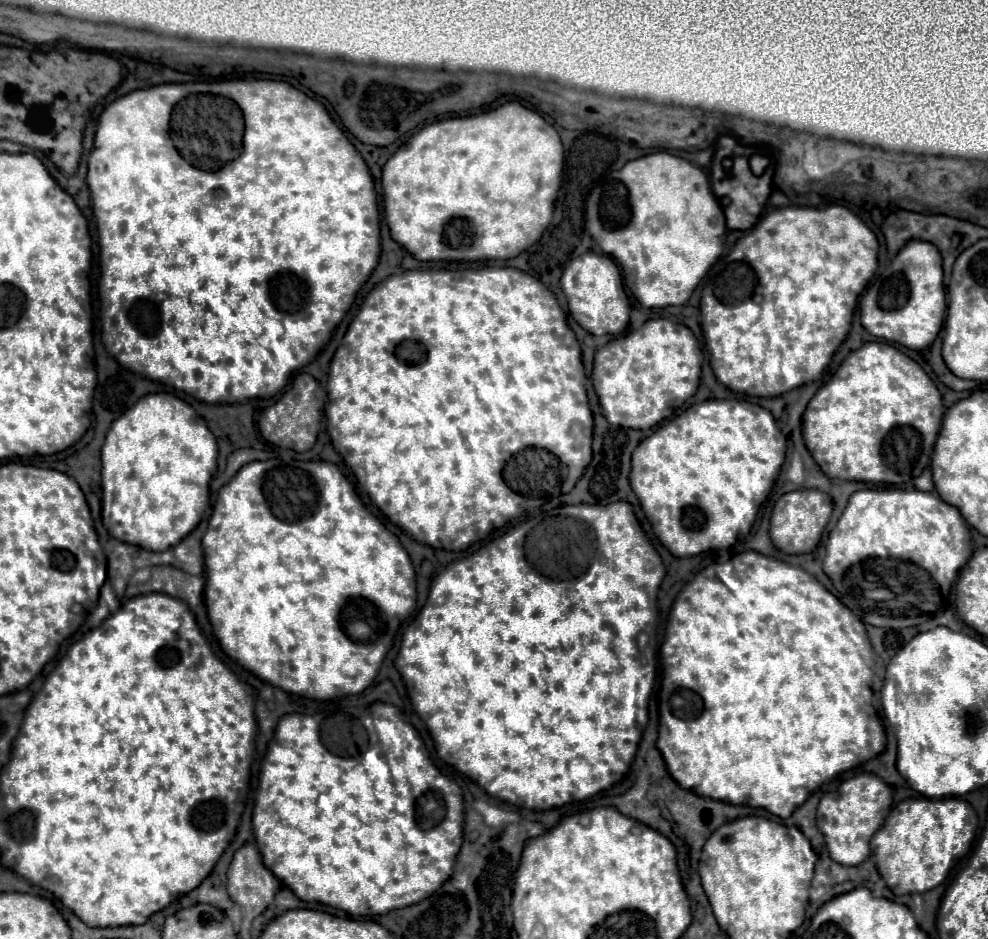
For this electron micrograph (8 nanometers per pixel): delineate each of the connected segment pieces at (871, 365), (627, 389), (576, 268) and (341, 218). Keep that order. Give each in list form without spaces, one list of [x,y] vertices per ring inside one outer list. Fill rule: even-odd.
[[[870,342],[854,350],[838,368],[832,382],[824,384],[808,402],[802,416],[806,448],[830,478],[856,482],[910,482],[928,466],[942,424],[942,396],[918,362],[890,344]]]
[[[664,318],[648,320],[642,328],[614,337],[594,356],[592,384],[606,420],[614,426],[648,430],[668,418],[700,382],[702,354],[688,326]]]
[[[586,252],[570,262],[562,274],[562,290],[568,300],[570,316],[590,334],[622,334],[630,322],[630,304],[622,286],[622,274],[616,262],[606,254]]]
[[[235,79],[206,83],[167,83],[154,88],[134,90],[114,100],[100,114],[100,124],[88,158],[86,182],[90,188],[93,216],[98,226],[98,240],[100,240],[100,272],[102,272],[100,280],[104,280],[104,288],[100,294],[102,342],[106,350],[122,366],[140,376],[182,390],[194,396],[196,400],[210,404],[232,404],[243,402],[248,398],[270,398],[276,392],[283,395],[284,390],[288,388],[286,386],[292,383],[290,378],[294,373],[305,373],[304,367],[315,359],[326,368],[327,373],[329,372],[332,358],[328,359],[330,355],[321,352],[350,311],[356,292],[368,280],[368,276],[378,264],[380,218],[378,218],[374,182],[366,162],[362,160],[358,150],[350,144],[346,134],[334,124],[334,120],[328,116],[322,104],[314,102],[312,98],[292,88],[290,84],[278,80]],[[170,112],[172,112],[172,138],[168,132]]]

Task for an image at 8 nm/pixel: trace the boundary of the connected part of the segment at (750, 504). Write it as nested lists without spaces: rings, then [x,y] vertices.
[[[706,400],[662,424],[650,438],[644,438],[638,444],[632,454],[632,490],[638,496],[646,518],[652,522],[654,534],[670,552],[674,552],[674,556],[682,558],[707,550],[730,548],[745,539],[752,526],[757,526],[757,514],[784,464],[784,452],[786,438],[766,408],[746,400]]]

